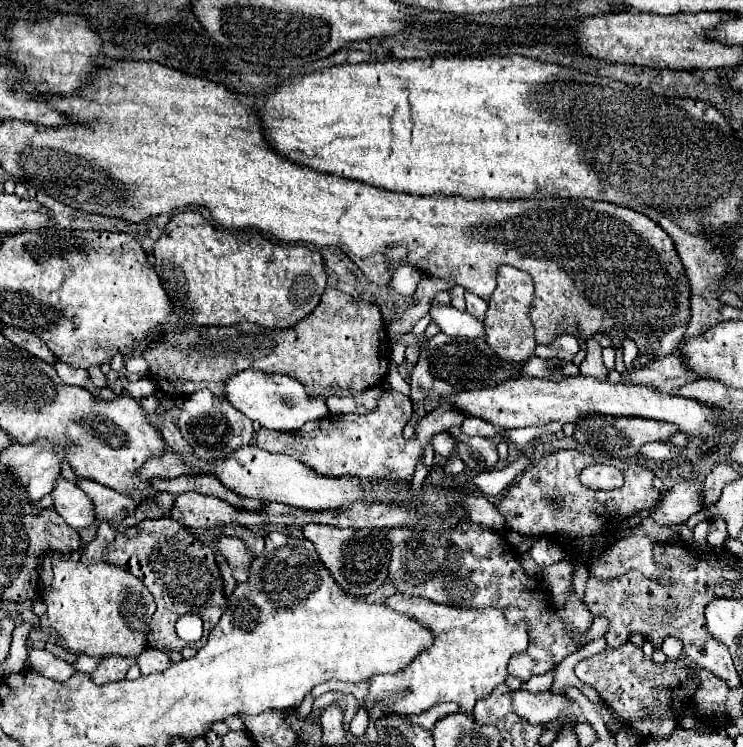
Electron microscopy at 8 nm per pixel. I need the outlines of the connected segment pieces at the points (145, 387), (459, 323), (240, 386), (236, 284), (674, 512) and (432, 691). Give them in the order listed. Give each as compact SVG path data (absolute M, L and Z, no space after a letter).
M142 378L142 380L138 380L138 382L128 382L128 380L124 380L124 382L122 382L122 388L124 388L130 396L134 396L136 400L140 400L140 398L152 394L152 392L156 390L156 384L154 384L154 380L150 380L150 378Z
M430 304L432 322L454 338L484 338L484 324L468 312L458 312L452 304Z
M244 370L230 376L224 388L224 398L246 414L250 420L258 422L262 428L280 430L280 432L296 432L310 420L320 420L328 416L326 402L320 398L310 398L304 392L304 386L286 374L264 374L260 370Z
M178 212L168 222L166 230L154 244L154 266L162 286L172 302L174 314L196 326L234 326L254 322L264 328L290 328L306 318L320 302L326 288L324 260L316 250L302 244L280 244L264 238L260 232L226 232L224 228L206 222L200 212Z
M680 482L666 494L666 498L660 500L660 506L650 514L650 518L662 526L682 524L702 510L702 498L704 492L698 482Z
M392 594L384 604L426 626L432 632L432 644L404 670L396 674L376 674L368 680L368 694L360 708L368 712L370 720L390 714L422 714L438 702L456 702L460 712L470 714L476 700L486 698L498 684L504 684L508 676L506 666L512 654L524 652L528 646L526 624L520 622L518 626L512 626L504 620L504 614L494 608L482 608L482 612L464 610L434 604L430 600L404 600L400 594Z

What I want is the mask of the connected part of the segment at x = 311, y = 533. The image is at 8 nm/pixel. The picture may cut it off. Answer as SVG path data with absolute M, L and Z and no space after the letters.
M306 524L302 526L302 534L316 546L316 552L332 574L340 590L348 596L366 596L378 590L388 576L388 540L386 530L378 528L336 528L336 526L320 526L320 524Z

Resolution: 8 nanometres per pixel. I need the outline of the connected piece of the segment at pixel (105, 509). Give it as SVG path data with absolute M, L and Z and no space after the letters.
M78 478L78 488L90 496L94 504L94 512L98 520L106 522L120 522L126 516L130 516L136 510L136 502L130 496L124 496L108 486L102 486L98 482L92 482L88 478Z

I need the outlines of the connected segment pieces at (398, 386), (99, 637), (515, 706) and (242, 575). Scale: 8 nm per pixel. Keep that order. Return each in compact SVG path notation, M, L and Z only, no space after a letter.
M394 362L390 364L388 382L390 382L390 386L392 386L396 392L402 392L404 396L410 396L410 384L408 384L400 374L398 374L398 370L396 370L396 364L394 364Z
M68 556L52 562L54 582L44 596L48 620L76 654L88 656L138 656L146 648L150 620L156 610L148 588L130 572L114 564L82 564Z
M512 692L512 712L530 724L548 724L568 710L568 698L552 692Z
M216 538L214 540L214 550L220 552L230 568L232 568L232 576L236 582L244 582L248 580L248 568L250 568L250 562L252 562L252 556L248 556L248 550L244 548L244 542L236 540L236 538Z

